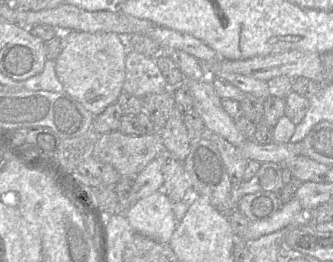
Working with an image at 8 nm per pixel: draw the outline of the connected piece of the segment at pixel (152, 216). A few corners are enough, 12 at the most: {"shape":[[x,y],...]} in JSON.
{"shape":[[163,190],[139,199],[125,216],[135,233],[168,244],[175,231]]}

